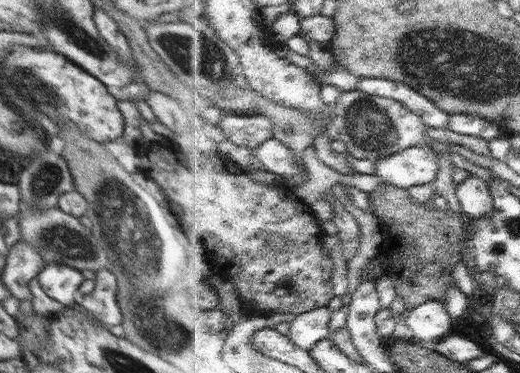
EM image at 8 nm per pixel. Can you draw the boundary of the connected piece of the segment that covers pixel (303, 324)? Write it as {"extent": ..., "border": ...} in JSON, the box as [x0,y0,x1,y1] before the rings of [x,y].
{"extent":[291,306,334,353],"border":[[[324,306],[297,316],[291,323],[291,339],[302,349],[312,353],[318,341],[331,337],[332,315],[334,311]]]}

